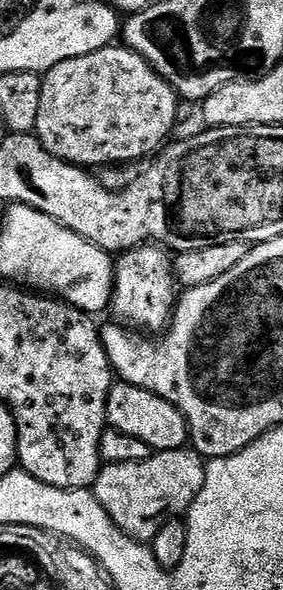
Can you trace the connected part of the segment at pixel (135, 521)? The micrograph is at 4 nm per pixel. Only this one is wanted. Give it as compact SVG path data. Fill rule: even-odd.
M190 448L161 450L133 464L104 465L95 481L93 493L121 532L141 543L150 544L157 532L161 532L164 522L186 515L199 502L206 471L205 459Z

